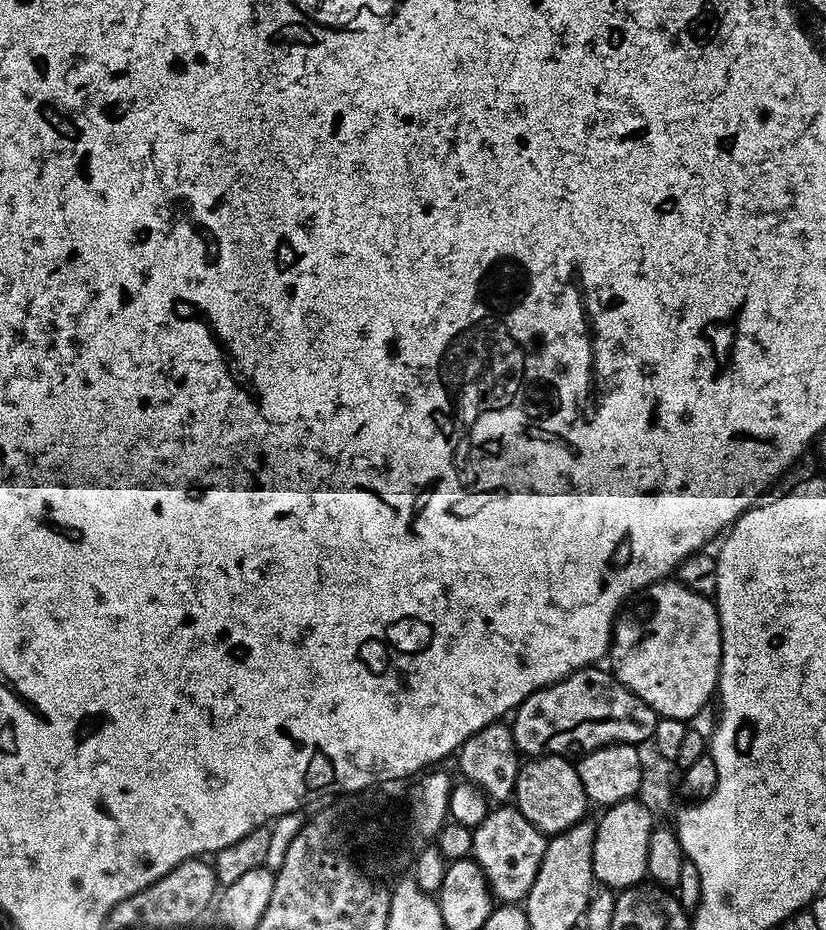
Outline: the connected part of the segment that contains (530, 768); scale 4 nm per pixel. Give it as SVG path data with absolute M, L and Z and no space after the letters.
M547 754L535 758L528 758L521 763L520 773L516 775L516 790L514 806L529 822L545 834L555 834L566 831L568 827L585 819L590 801L586 790L582 790L582 778L578 778L578 770L571 759L563 756L549 756Z

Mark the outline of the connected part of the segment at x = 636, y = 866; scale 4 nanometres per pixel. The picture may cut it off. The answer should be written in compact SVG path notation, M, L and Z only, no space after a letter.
M639 798L607 805L604 817L595 821L596 837L593 840L593 874L608 890L632 888L648 876L647 847L654 829L654 812Z

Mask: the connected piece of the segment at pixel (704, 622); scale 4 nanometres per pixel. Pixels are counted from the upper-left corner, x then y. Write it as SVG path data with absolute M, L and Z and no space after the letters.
M675 578L659 580L656 584L651 584L649 588L639 593L617 615L616 623L612 629L612 643L610 645L610 671L618 682L622 682L632 691L638 698L642 698L642 702L646 702L656 711L657 717L665 720L683 720L691 722L696 715L704 708L704 703L708 699L713 699L714 693L717 691L720 682L720 655L722 654L722 638L720 637L720 615L716 612L715 603L709 597L702 594L694 594L694 590L686 590L686 586L682 586L680 581Z

